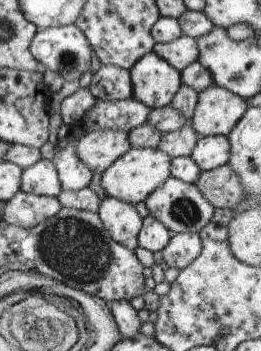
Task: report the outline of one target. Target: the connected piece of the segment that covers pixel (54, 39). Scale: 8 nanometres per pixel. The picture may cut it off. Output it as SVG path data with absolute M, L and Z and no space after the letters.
M75 24L37 30L30 52L38 62L58 72L66 81L78 81L90 70L92 47Z

